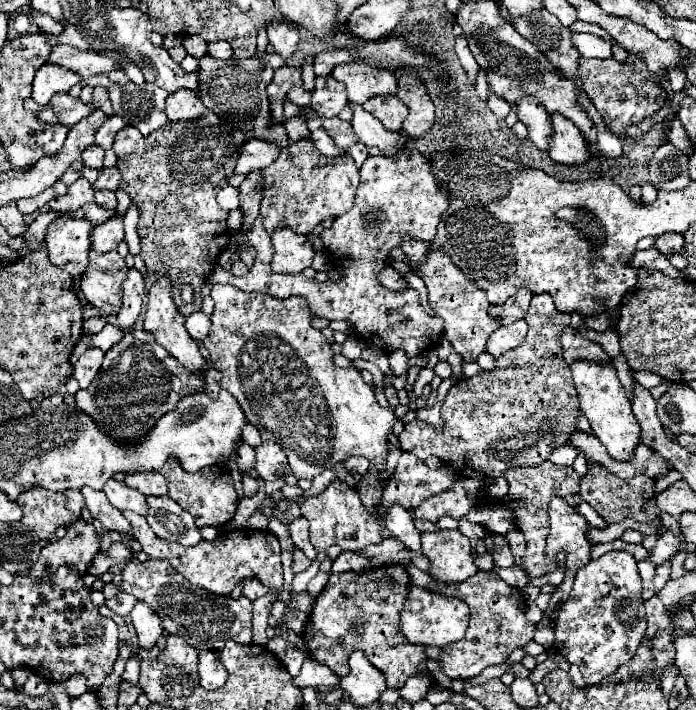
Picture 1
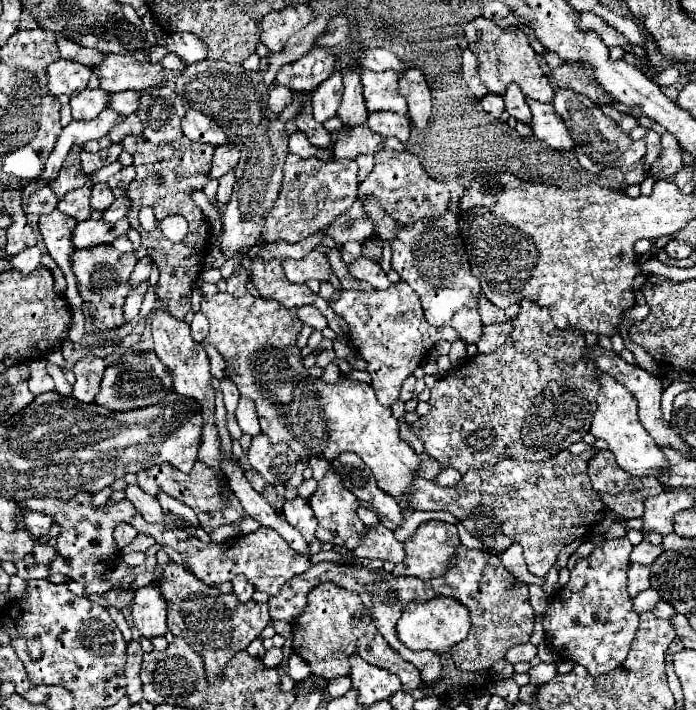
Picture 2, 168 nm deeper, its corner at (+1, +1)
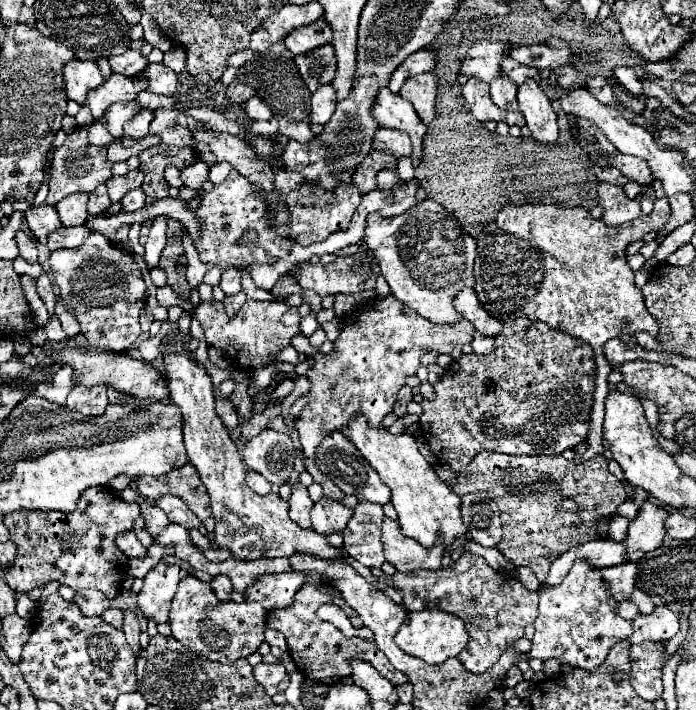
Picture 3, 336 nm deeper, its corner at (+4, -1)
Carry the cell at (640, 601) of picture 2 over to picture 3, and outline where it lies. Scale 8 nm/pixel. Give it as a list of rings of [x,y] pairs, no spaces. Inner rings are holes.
[[[620,602],[620,606],[618,606],[618,614],[622,614],[626,620],[634,620],[638,614],[640,614],[640,610],[636,608],[636,604],[634,602]]]

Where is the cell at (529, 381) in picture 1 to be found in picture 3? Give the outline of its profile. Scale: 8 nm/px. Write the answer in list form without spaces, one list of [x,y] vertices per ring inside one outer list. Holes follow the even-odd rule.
[[[518,316],[514,320],[504,320],[504,328],[502,332],[496,336],[496,348],[494,352],[482,356],[482,354],[462,354],[458,360],[454,360],[442,374],[442,378],[434,384],[434,398],[432,400],[422,400],[422,416],[420,416],[420,428],[422,432],[426,432],[426,442],[430,446],[430,450],[434,452],[434,456],[450,466],[456,474],[464,472],[466,466],[470,464],[470,460],[482,452],[502,452],[502,454],[528,454],[528,456],[560,456],[564,450],[568,448],[576,448],[576,444],[584,442],[588,438],[588,428],[590,428],[590,416],[592,416],[592,404],[594,404],[594,388],[596,388],[596,362],[594,362],[594,352],[588,344],[584,344],[582,340],[572,338],[570,334],[564,334],[560,330],[548,328],[548,324],[538,322],[532,324],[528,318]]]

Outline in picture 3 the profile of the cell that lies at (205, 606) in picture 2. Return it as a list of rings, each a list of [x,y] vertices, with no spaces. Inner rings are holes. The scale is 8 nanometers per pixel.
[[[186,576],[178,584],[178,592],[170,608],[170,626],[172,636],[180,640],[192,652],[216,662],[232,662],[242,656],[248,656],[258,650],[264,642],[266,630],[266,610],[256,602],[222,602],[216,598],[208,582],[202,582],[194,576]]]

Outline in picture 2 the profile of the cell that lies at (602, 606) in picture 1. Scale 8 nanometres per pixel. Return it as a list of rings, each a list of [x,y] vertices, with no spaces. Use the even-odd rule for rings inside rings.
[[[627,536],[607,540],[601,546],[595,546],[587,558],[577,560],[575,568],[571,570],[571,580],[551,596],[551,604],[543,616],[543,630],[547,642],[563,658],[569,658],[575,664],[585,666],[591,676],[599,676],[615,670],[627,658],[629,644],[639,628],[639,616],[635,614],[631,596],[627,594],[627,566],[629,566],[631,550],[633,544],[627,540]]]

